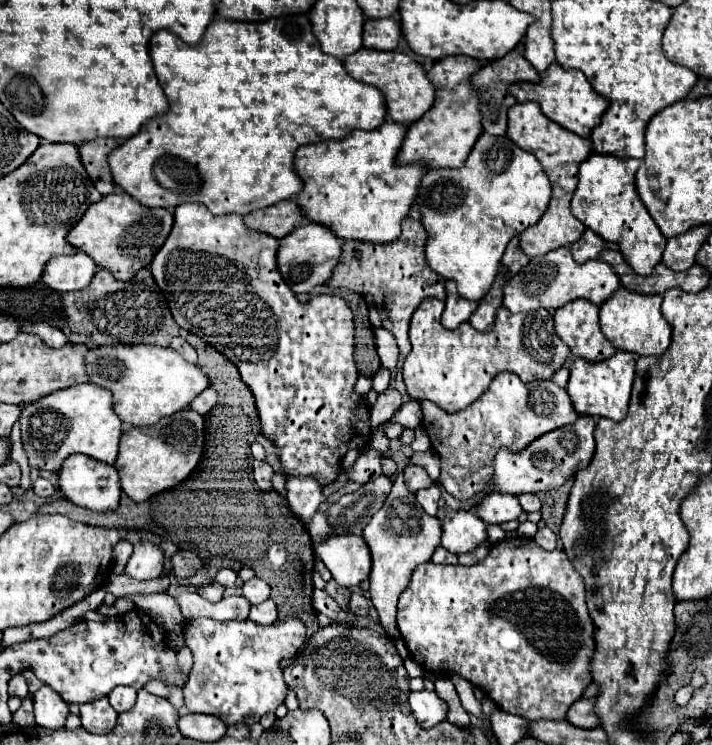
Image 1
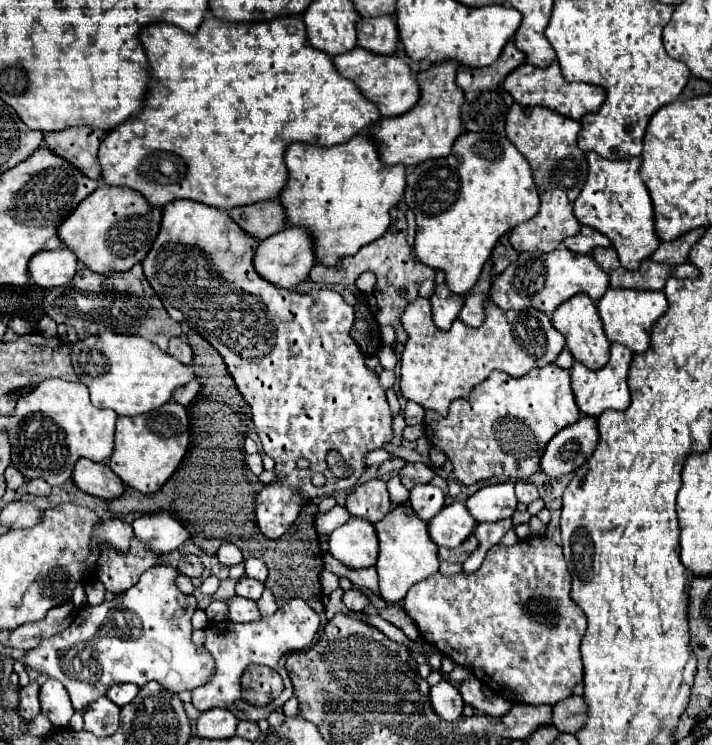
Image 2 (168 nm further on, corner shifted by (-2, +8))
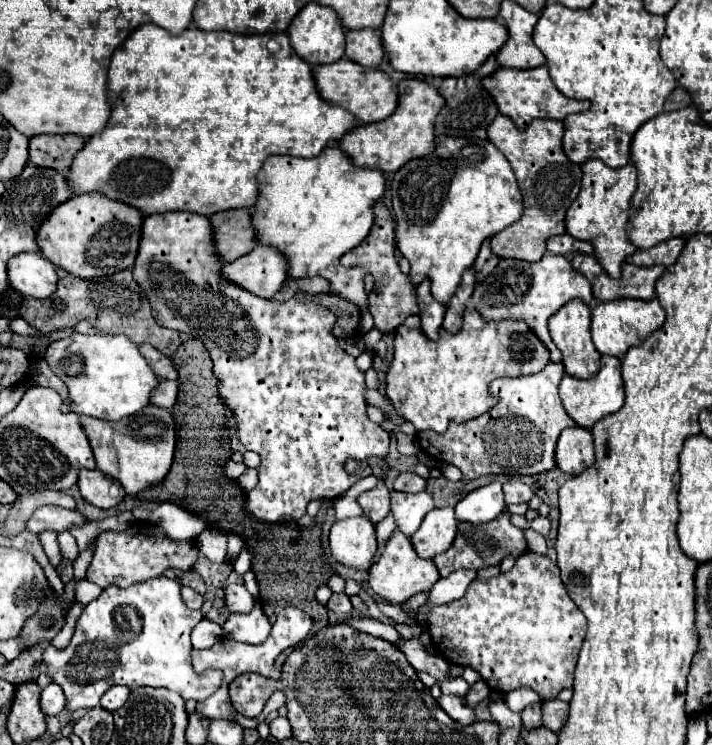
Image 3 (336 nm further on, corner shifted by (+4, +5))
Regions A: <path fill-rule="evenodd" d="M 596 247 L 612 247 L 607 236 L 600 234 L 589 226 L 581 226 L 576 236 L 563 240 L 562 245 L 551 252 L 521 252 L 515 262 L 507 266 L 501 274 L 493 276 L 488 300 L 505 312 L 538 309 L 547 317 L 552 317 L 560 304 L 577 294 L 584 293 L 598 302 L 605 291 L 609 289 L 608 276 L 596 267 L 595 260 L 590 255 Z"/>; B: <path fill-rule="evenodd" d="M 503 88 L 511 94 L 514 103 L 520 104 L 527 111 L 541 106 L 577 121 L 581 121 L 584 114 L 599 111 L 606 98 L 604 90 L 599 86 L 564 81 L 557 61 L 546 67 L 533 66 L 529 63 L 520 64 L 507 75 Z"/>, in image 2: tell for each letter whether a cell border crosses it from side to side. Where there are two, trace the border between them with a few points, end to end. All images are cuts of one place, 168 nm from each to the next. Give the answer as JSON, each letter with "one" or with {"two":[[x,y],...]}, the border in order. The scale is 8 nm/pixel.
{"A":{"two":[[562,245],[577,253],[587,253],[589,255]]},"B":"one"}

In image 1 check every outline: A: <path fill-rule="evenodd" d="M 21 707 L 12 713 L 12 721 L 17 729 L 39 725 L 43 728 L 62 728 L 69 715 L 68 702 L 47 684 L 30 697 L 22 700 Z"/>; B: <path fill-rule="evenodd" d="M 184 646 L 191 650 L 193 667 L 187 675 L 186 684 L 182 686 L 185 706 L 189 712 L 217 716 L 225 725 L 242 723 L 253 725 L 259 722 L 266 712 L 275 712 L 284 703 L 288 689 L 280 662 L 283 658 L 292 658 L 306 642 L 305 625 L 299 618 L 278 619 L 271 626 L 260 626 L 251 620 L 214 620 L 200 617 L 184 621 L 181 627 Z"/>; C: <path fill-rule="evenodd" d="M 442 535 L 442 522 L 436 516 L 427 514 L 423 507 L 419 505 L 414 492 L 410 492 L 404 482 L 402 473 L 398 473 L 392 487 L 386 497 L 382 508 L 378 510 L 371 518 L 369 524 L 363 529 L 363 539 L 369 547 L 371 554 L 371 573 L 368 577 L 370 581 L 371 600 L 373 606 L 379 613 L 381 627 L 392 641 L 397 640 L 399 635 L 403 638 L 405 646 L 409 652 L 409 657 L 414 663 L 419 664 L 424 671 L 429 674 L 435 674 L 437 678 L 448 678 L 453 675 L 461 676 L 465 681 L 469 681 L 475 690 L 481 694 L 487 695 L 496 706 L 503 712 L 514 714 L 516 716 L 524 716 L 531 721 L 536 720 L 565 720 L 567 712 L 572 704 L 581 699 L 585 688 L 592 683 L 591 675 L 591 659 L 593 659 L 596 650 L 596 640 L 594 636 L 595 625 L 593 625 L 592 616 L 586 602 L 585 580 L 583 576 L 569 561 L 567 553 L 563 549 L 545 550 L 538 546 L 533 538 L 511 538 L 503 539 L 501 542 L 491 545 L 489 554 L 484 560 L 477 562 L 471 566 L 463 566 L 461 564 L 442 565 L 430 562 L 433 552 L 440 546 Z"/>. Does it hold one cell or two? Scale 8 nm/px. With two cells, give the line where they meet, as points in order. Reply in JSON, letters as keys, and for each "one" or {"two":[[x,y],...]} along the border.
{"A":{"two":[[31,696],[33,710],[36,724]]},"B":"one","C":{"two":[[429,562],[424,561],[413,570],[408,584],[397,598],[395,622],[400,634]]}}

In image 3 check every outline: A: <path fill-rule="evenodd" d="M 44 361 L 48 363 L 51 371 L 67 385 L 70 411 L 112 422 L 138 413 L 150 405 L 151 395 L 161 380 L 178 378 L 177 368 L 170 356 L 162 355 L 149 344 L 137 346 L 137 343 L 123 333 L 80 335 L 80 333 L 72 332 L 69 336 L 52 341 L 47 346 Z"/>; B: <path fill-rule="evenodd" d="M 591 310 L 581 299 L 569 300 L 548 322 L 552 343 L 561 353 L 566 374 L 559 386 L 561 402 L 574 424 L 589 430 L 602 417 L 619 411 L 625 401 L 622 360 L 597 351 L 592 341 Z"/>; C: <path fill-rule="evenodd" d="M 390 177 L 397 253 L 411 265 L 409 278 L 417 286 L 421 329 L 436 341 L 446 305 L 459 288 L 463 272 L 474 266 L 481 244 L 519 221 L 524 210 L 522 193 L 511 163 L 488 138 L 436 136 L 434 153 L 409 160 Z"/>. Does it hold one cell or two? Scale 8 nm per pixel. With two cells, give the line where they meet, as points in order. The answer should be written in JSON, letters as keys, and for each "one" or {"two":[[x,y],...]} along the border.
{"A":{"two":[[139,346],[140,353],[150,368],[161,379]]},"B":{"two":[[602,354],[599,359],[598,370],[589,378],[578,378],[574,375],[566,374]]},"C":{"two":[[417,286],[425,278],[428,278],[430,280],[430,293],[445,305]]}}

